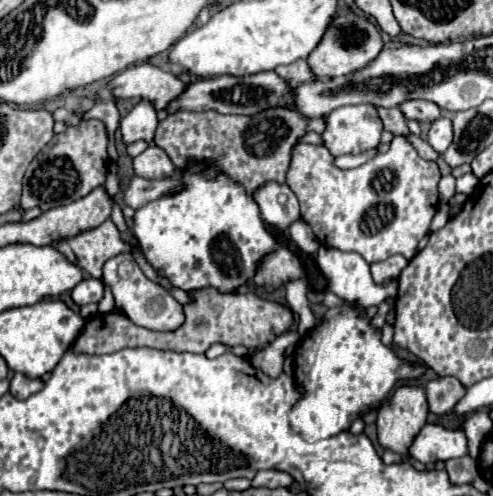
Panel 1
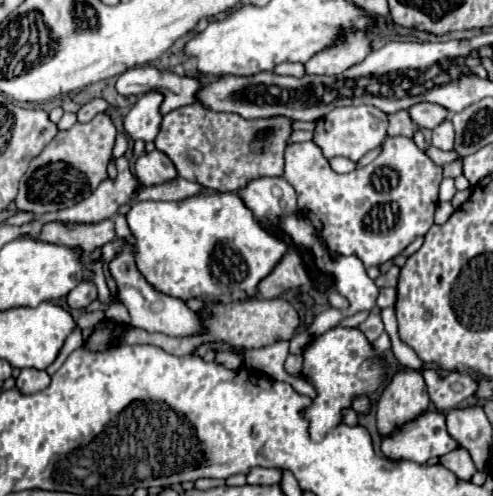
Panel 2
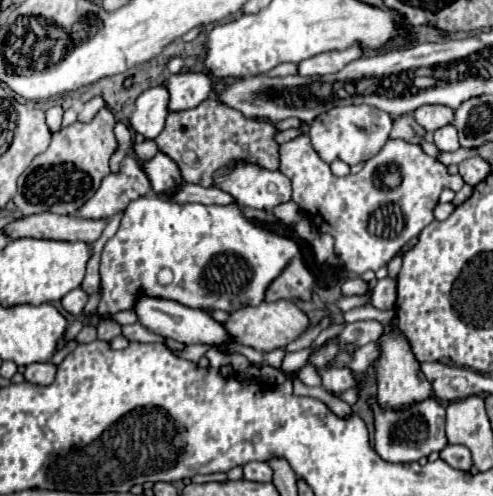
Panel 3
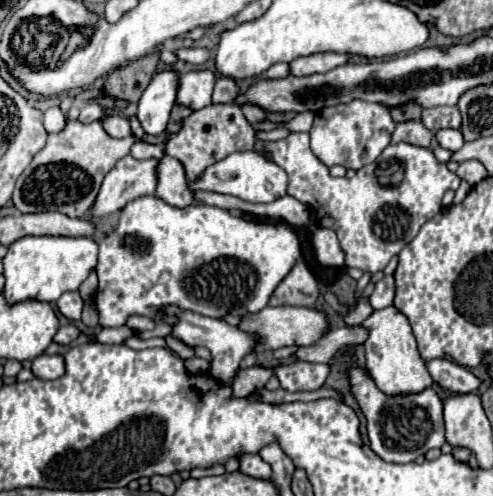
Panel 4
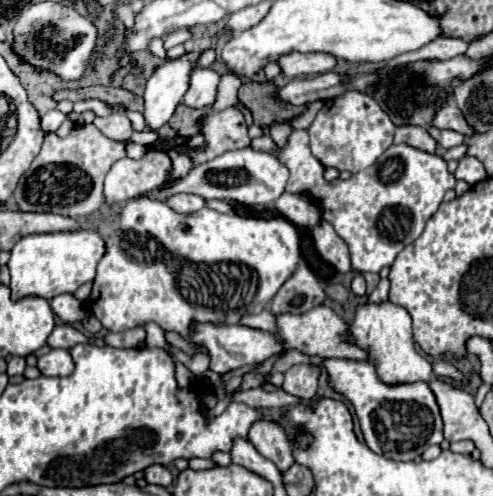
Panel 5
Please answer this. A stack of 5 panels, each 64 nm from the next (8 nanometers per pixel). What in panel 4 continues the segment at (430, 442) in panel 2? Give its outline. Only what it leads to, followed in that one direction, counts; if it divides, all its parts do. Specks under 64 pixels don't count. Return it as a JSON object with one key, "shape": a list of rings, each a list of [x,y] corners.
{"shape":[[[356,364],[348,368],[348,382],[366,418],[370,448],[386,462],[414,462],[430,448],[440,448],[446,442],[442,400],[434,388],[424,388],[424,392],[416,392],[416,396],[384,396],[384,392],[376,388],[370,372]]]}

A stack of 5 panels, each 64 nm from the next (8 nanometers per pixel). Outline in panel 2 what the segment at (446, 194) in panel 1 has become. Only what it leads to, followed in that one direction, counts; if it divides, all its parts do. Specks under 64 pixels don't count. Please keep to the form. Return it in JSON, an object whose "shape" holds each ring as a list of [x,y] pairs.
{"shape":[[[444,178],[442,184],[440,184],[440,202],[448,202],[448,200],[452,200],[454,194],[456,194],[454,180],[452,180],[452,178]]]}

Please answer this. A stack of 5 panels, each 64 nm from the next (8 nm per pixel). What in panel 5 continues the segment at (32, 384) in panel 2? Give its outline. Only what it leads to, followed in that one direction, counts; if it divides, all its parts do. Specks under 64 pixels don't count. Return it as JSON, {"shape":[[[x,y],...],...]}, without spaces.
{"shape":[[[50,350],[38,358],[38,368],[44,376],[70,376],[74,372],[70,350]]]}

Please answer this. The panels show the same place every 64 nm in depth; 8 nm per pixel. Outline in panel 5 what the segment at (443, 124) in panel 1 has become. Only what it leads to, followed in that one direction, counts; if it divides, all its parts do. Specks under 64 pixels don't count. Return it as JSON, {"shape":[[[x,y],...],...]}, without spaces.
{"shape":[[[428,126],[428,134],[438,142],[438,146],[442,146],[446,150],[454,148],[466,140],[462,134],[454,132],[454,130],[438,130],[438,128],[430,128],[430,126]]]}

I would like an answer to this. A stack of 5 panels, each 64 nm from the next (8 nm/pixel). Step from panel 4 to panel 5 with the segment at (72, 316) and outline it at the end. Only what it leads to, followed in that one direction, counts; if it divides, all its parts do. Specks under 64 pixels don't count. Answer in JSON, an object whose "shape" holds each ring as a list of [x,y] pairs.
{"shape":[[[60,294],[50,300],[52,312],[66,324],[76,324],[84,318],[84,304],[72,294]]]}

